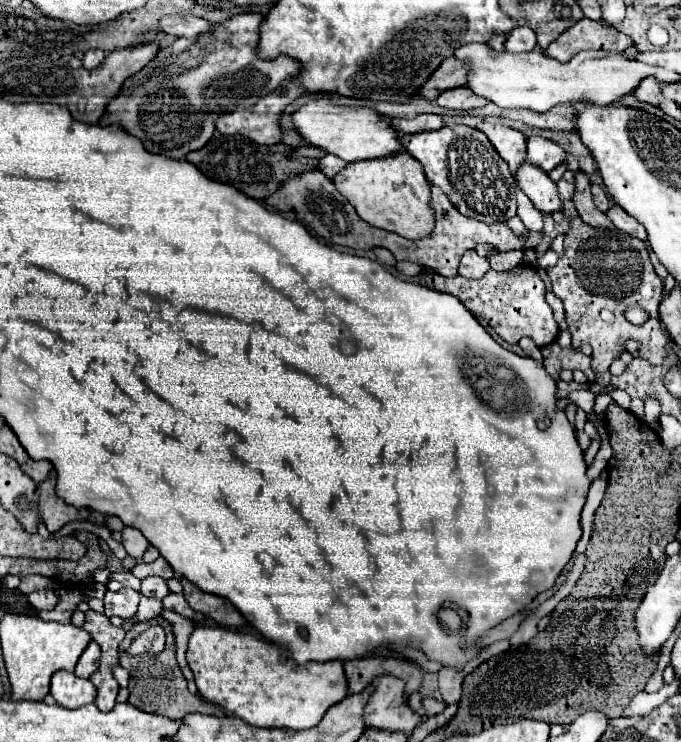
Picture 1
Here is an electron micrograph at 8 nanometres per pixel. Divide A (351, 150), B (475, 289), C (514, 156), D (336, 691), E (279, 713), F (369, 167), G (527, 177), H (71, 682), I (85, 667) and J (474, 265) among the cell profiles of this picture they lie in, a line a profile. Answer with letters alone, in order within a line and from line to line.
A
B
C
D E
F
G
H
I
J

